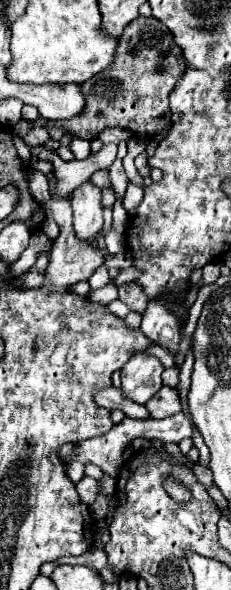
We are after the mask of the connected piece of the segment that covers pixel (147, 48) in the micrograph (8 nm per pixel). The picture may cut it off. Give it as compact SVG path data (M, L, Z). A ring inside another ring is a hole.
M138 16L128 24L120 36L116 62L96 78L92 76L82 84L86 98L86 108L80 116L62 122L62 128L50 128L54 140L62 138L62 130L74 132L82 140L94 140L104 128L120 126L136 132L136 136L152 136L160 128L170 124L168 94L172 92L176 80L184 72L182 50L172 40L172 34L160 20Z

